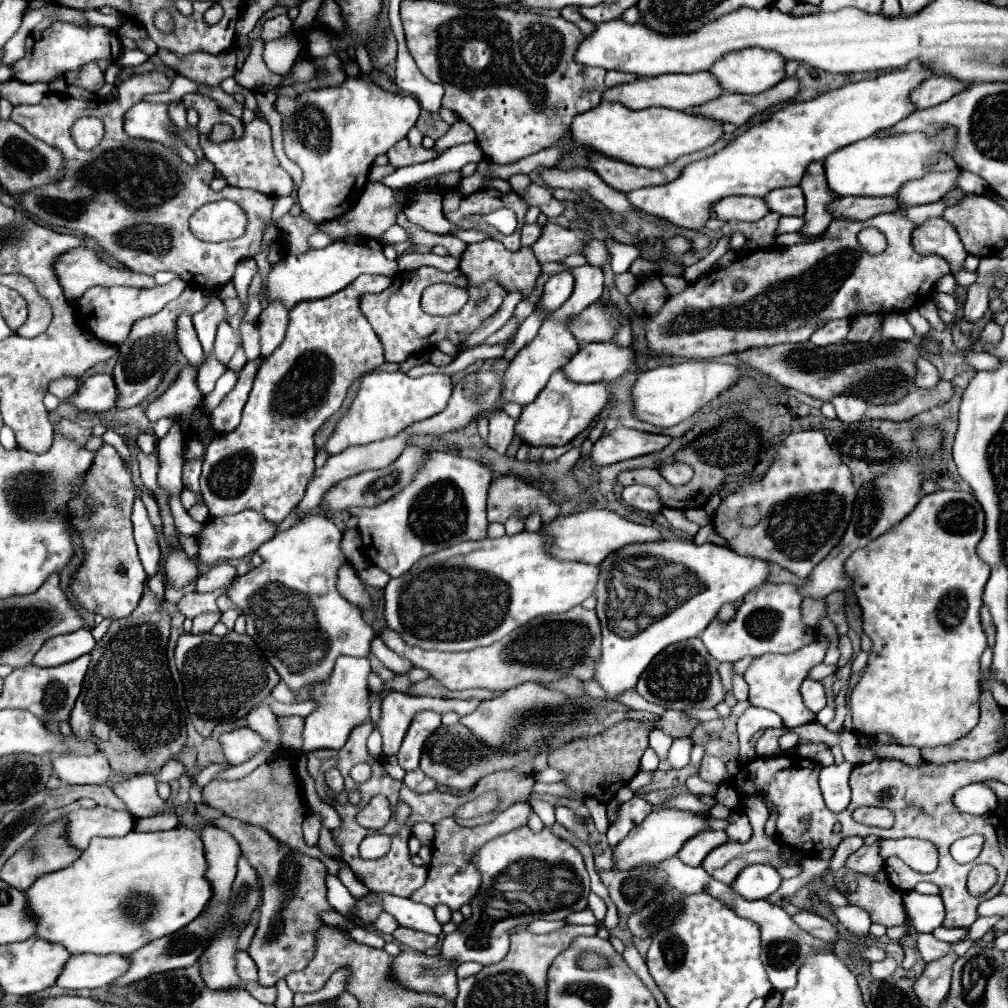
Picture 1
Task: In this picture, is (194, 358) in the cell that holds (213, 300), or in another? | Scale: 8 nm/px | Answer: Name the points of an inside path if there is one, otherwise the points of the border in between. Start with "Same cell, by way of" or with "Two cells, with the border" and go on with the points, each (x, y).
Two cells, with the border (192, 315), (192, 321), (195, 325), (196, 335), (199, 337), (199, 342), (203, 347), (203, 352), (207, 356)

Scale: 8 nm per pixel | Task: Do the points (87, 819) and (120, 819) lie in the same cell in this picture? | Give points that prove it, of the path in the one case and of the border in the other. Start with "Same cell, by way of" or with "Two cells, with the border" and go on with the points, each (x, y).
Same cell, by way of (103, 821)

